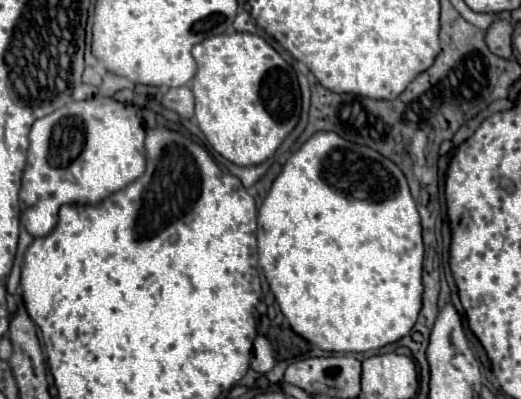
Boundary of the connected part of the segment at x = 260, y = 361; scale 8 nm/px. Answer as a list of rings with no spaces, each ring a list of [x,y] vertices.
[[[258,335],[254,339],[254,355],[252,355],[252,363],[250,367],[258,373],[268,373],[274,367],[274,355],[272,355],[272,347],[270,341],[264,335]]]

